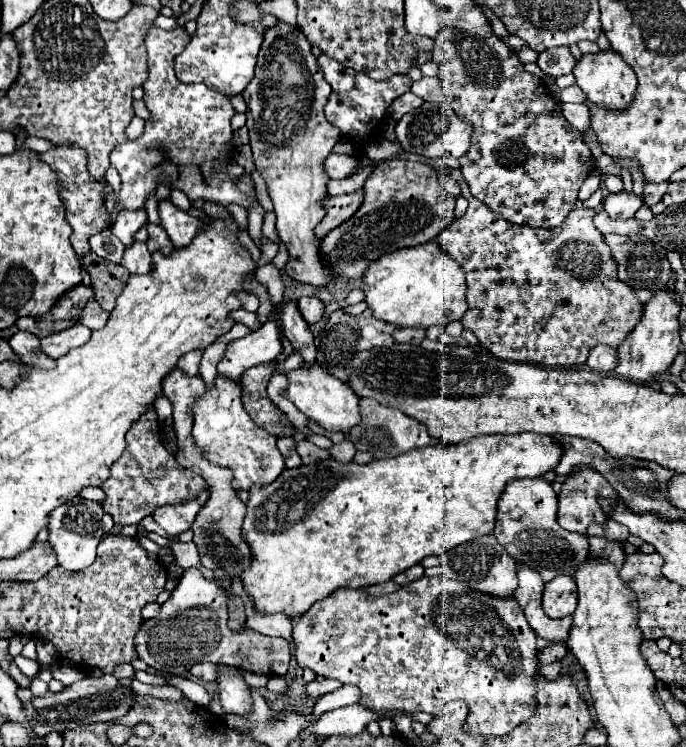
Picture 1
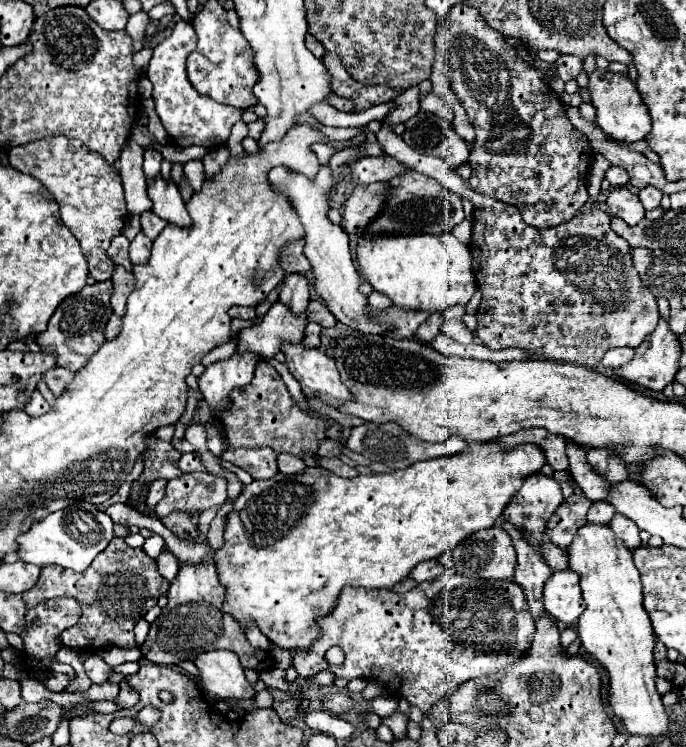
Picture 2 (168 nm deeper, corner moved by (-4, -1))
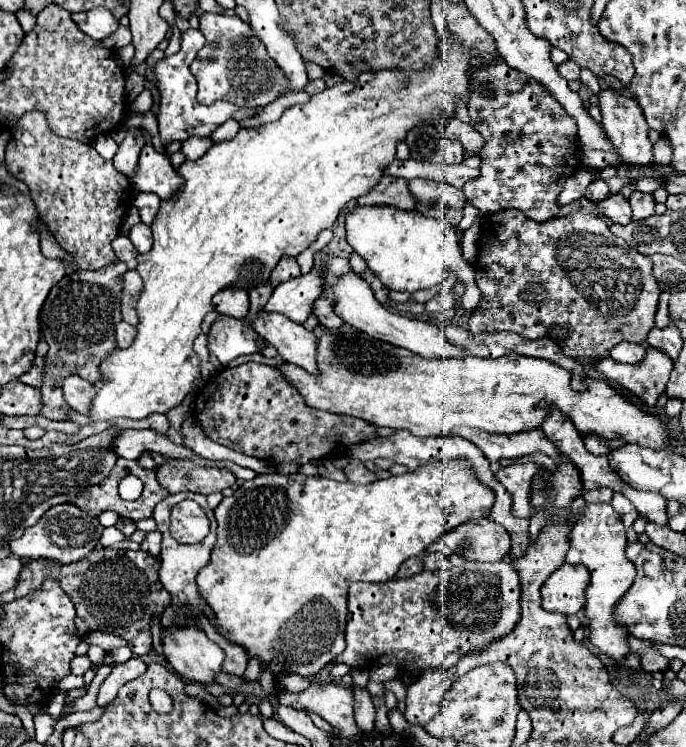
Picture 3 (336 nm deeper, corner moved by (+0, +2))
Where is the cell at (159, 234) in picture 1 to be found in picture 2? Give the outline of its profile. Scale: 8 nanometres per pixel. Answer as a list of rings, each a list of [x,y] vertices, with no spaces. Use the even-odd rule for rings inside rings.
[[[148,210],[148,212],[144,212],[144,216],[140,216],[140,220],[142,220],[142,232],[148,236],[148,238],[156,238],[160,232],[162,232],[162,228],[168,224],[166,220],[160,220],[160,216],[156,216],[152,210]]]

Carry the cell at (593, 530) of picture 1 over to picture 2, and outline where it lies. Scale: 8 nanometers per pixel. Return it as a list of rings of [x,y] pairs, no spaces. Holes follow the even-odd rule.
[[[604,500],[592,502],[590,510],[588,510],[588,522],[598,522],[598,524],[608,524],[614,516],[614,508],[612,504],[604,504]]]

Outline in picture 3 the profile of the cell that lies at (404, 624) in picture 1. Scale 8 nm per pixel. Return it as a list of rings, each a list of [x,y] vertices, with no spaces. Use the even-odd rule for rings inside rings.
[[[504,559],[500,563],[494,565],[480,565],[480,563],[466,563],[466,569],[448,569],[448,571],[422,571],[410,579],[392,579],[386,583],[350,583],[350,591],[348,591],[348,621],[346,621],[346,649],[336,657],[336,663],[346,663],[352,669],[364,669],[368,671],[370,667],[380,667],[380,665],[394,665],[398,667],[402,673],[410,675],[412,679],[418,679],[420,675],[424,675],[424,671],[428,669],[452,669],[462,657],[466,657],[468,653],[476,651],[484,651],[488,645],[500,641],[504,635],[508,635],[510,631],[514,631],[518,619],[520,619],[520,597],[522,597],[522,589],[520,589],[520,577],[516,575],[516,571],[512,569],[510,561]]]

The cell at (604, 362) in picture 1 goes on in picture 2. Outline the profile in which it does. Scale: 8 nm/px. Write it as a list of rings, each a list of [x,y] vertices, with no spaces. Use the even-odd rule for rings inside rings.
[[[612,348],[604,354],[602,364],[606,368],[614,370],[614,368],[620,368],[620,366],[628,364],[628,360],[632,360],[632,356],[634,356],[634,348]]]

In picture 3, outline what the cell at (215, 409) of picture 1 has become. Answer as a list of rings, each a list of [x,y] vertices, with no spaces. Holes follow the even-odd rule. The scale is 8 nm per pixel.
[[[222,315],[208,333],[208,351],[214,353],[222,365],[228,365],[242,355],[260,353],[264,345],[262,337],[258,337],[244,319]]]

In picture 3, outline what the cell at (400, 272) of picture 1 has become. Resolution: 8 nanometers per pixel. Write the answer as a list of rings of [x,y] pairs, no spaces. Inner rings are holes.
[[[354,207],[346,215],[346,237],[384,287],[392,291],[416,293],[420,289],[436,287],[450,273],[454,273],[456,279],[466,287],[461,298],[462,307],[466,311],[476,309],[480,301],[480,289],[474,283],[474,269],[468,267],[462,259],[460,241],[452,225],[420,217],[414,211],[402,211],[392,207]]]

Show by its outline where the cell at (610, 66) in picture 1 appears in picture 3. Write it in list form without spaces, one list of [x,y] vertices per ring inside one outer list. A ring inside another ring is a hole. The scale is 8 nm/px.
[[[602,89],[598,95],[598,105],[602,111],[602,127],[610,141],[616,147],[616,155],[620,157],[622,163],[638,165],[638,167],[652,167],[652,143],[648,139],[648,123],[644,121],[644,113],[640,105],[632,97],[626,97],[614,89]]]

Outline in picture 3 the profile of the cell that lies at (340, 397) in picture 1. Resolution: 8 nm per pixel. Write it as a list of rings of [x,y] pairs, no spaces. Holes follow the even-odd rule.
[[[258,313],[252,327],[268,345],[278,349],[278,355],[284,361],[302,367],[312,375],[318,375],[314,333],[306,331],[294,321],[288,321],[280,313]]]

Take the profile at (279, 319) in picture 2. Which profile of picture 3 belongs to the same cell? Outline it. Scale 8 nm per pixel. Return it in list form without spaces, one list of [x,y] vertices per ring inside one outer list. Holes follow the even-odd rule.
[[[312,269],[308,275],[280,283],[274,287],[268,303],[262,307],[264,313],[282,313],[284,317],[304,323],[312,313],[312,303],[322,293],[322,273]]]

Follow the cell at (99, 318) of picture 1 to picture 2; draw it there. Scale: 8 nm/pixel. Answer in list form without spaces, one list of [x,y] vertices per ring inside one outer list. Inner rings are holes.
[[[116,314],[108,320],[106,330],[104,330],[104,334],[106,334],[106,338],[108,338],[108,340],[114,340],[114,338],[120,334],[120,324],[122,324],[122,318],[120,318],[120,316],[116,316]]]

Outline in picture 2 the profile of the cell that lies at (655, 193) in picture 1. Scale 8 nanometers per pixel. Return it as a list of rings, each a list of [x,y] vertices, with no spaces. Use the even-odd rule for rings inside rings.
[[[648,186],[648,188],[640,190],[638,198],[640,198],[640,202],[642,202],[644,210],[654,210],[654,208],[658,208],[658,206],[660,206],[662,192],[660,192],[660,190],[656,190],[656,188],[652,188],[652,186]]]

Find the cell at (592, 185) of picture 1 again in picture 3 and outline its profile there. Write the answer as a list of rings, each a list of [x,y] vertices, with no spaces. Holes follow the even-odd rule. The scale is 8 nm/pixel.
[[[594,181],[588,189],[586,189],[586,197],[588,199],[594,199],[594,201],[600,201],[600,199],[604,199],[604,197],[608,197],[608,193],[610,193],[610,189],[608,189],[608,185],[604,185],[604,181]]]

